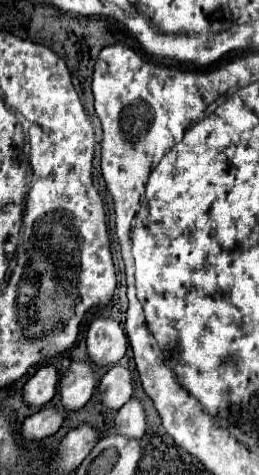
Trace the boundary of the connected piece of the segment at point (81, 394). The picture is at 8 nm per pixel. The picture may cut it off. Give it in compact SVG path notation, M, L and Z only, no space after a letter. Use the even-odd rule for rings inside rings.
M73 362L59 382L61 406L69 412L81 410L91 400L95 386L97 386L97 376L95 376L93 364Z

